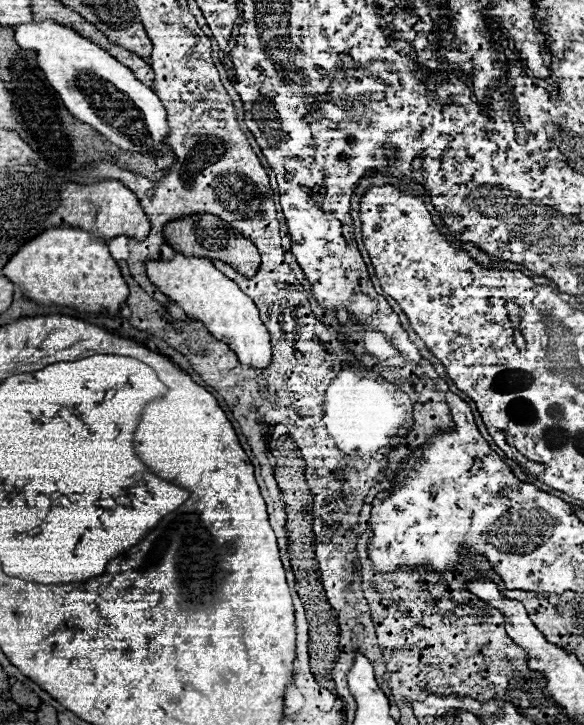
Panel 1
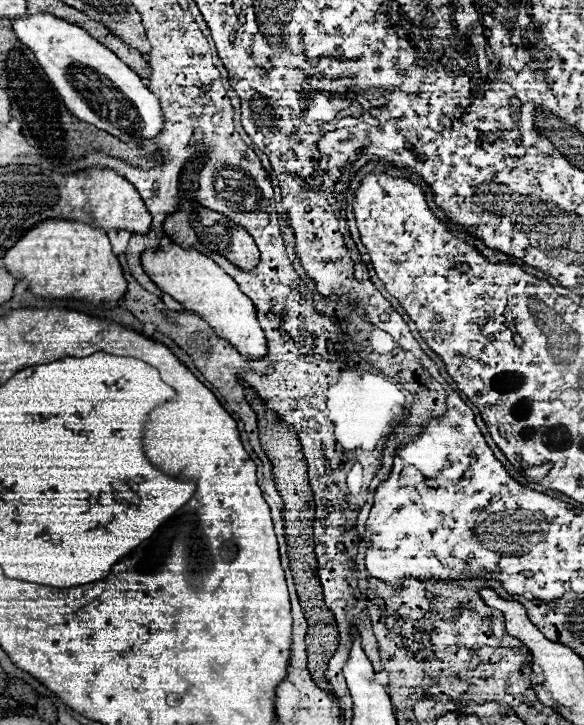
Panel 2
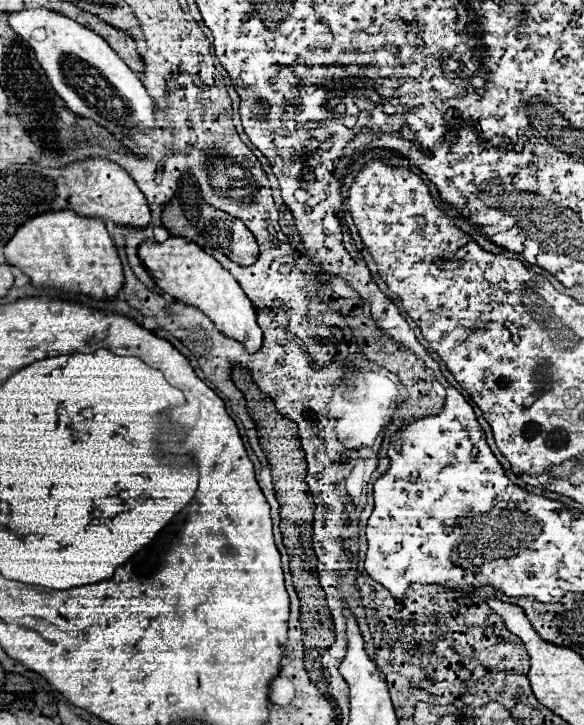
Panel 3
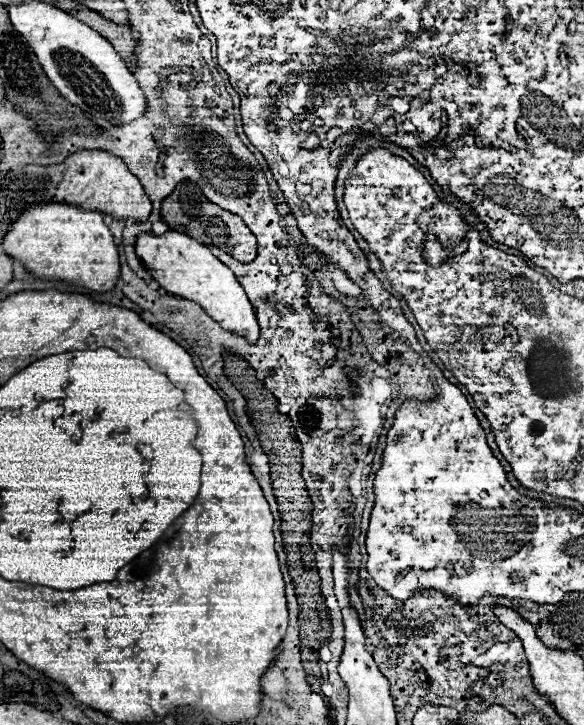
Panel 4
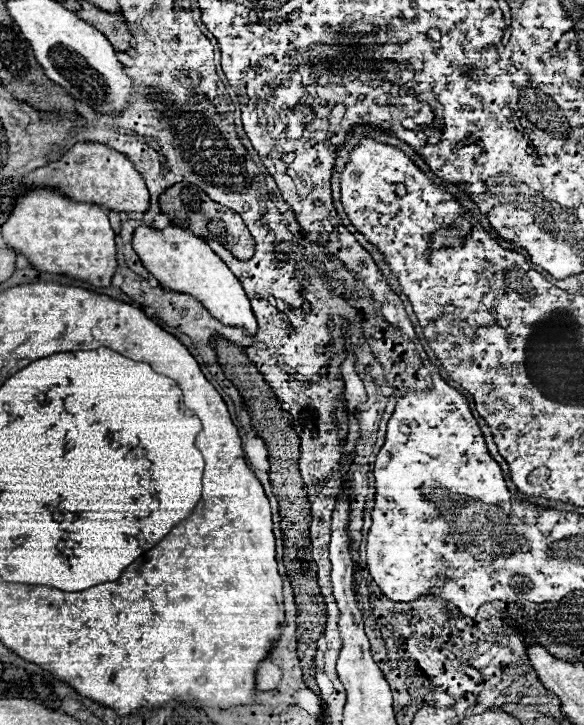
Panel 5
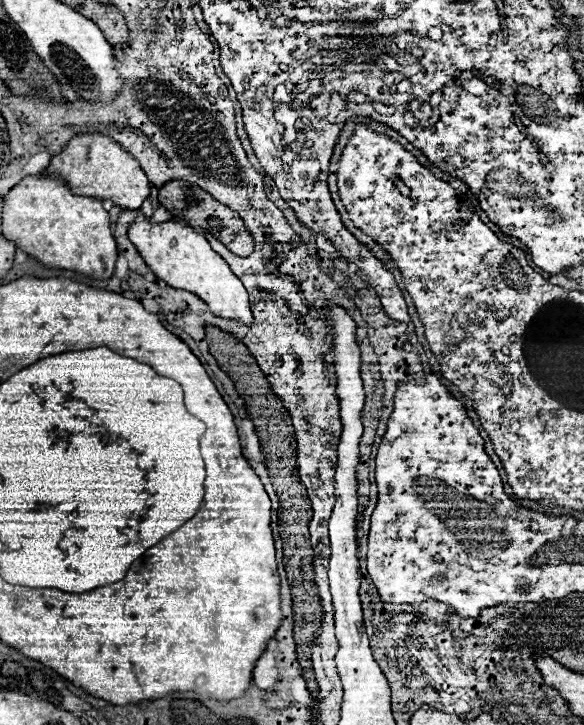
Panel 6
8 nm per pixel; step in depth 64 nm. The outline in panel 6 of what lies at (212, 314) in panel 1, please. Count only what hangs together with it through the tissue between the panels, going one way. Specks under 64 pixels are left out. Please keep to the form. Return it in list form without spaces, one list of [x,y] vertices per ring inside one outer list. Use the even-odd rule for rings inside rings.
[[[138,220],[130,224],[128,238],[132,240],[132,244],[136,246],[136,250],[140,252],[140,256],[144,258],[144,262],[150,266],[150,270],[156,274],[158,280],[164,280],[172,288],[196,294],[210,306],[210,310],[216,316],[252,324],[246,288],[234,276],[224,258],[212,250],[204,234],[176,220],[168,220],[162,224],[150,220]]]

